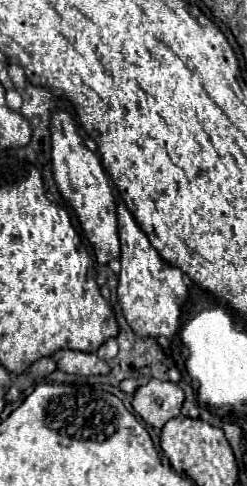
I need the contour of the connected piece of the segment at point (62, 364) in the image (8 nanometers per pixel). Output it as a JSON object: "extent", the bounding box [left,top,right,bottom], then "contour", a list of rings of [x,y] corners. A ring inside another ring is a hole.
{"extent":[51,350,109,374],"contour":[[[57,350],[51,356],[59,370],[67,374],[109,374],[109,366],[105,360],[101,360],[97,354],[91,352],[79,352],[79,350]]]}

